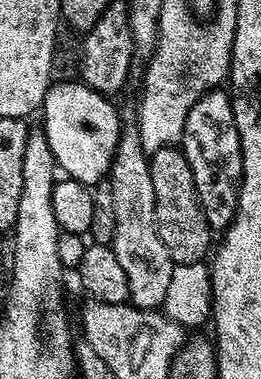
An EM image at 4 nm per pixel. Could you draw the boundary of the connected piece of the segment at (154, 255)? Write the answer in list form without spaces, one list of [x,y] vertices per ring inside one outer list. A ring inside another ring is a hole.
[[[125,123],[110,171],[116,223],[110,247],[114,250],[118,263],[122,265],[122,271],[126,273],[131,307],[156,310],[166,298],[174,265],[160,235],[156,233],[156,199],[154,182],[150,182],[149,159],[149,153],[140,144],[137,125]]]

